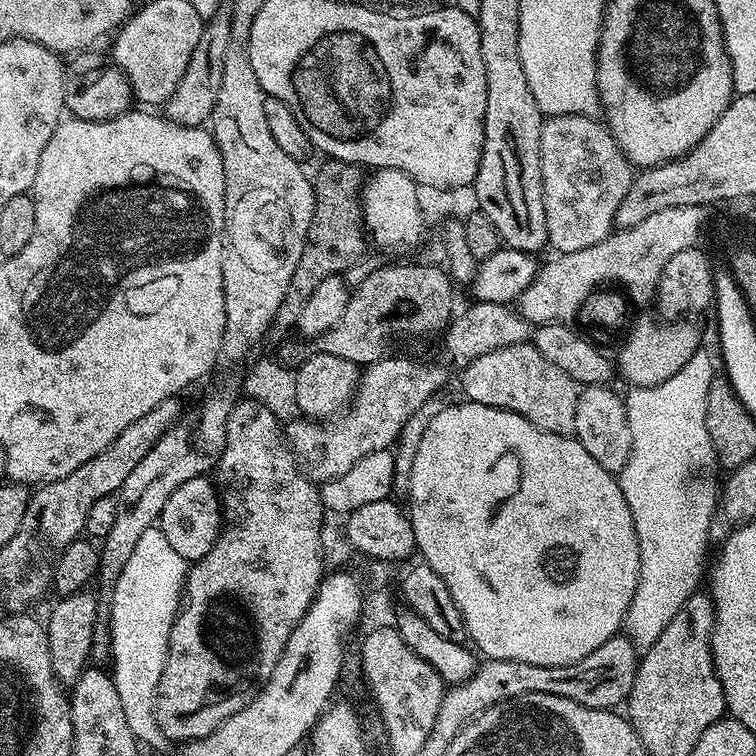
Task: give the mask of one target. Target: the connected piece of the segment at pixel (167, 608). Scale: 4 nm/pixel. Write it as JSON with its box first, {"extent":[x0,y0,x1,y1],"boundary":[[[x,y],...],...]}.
{"extent":[110,526,189,752],"boundary":[[[153,526],[138,538],[134,554],[130,554],[126,566],[122,566],[122,574],[110,593],[110,675],[118,690],[118,698],[122,698],[122,710],[126,710],[126,722],[130,722],[134,738],[145,749],[153,748],[156,752],[170,748],[170,742],[162,734],[154,715],[156,691],[168,657],[168,630],[180,611],[189,567],[189,561],[183,560],[170,547],[170,542],[166,542],[166,534]]]}

